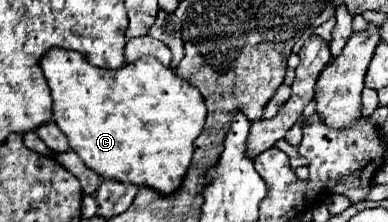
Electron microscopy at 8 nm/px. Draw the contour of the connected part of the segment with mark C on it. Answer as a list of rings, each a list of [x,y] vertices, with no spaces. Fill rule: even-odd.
[[[53,48],[41,60],[41,68],[53,96],[53,120],[87,168],[103,178],[129,182],[139,188],[149,186],[163,196],[173,194],[177,186],[181,186],[193,158],[193,142],[201,134],[207,116],[205,100],[197,88],[149,56],[121,70],[101,70],[91,66],[87,58],[77,52]]]

